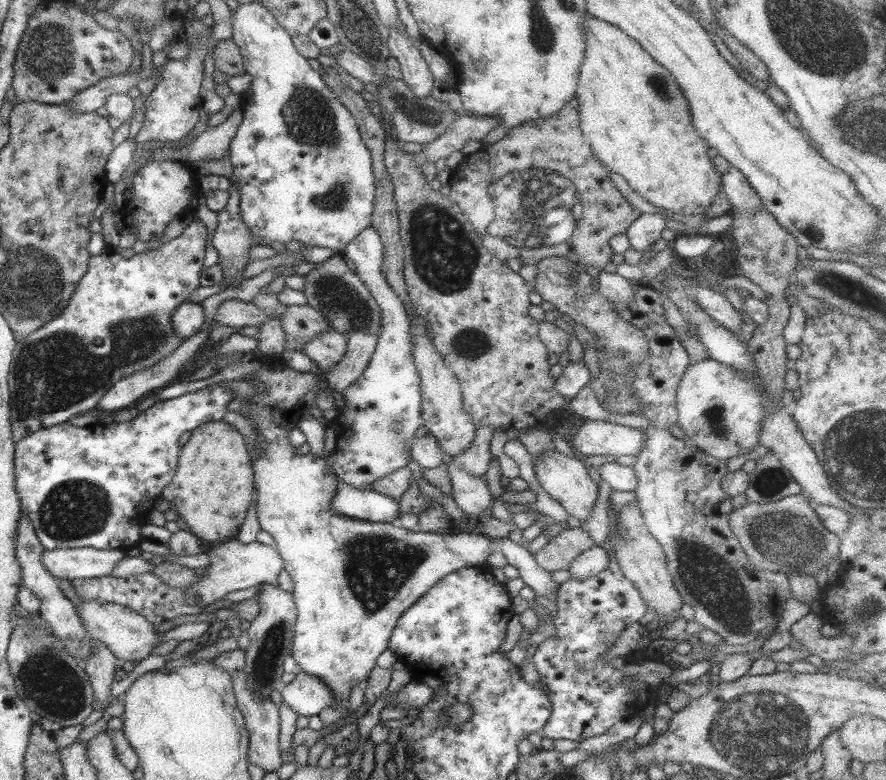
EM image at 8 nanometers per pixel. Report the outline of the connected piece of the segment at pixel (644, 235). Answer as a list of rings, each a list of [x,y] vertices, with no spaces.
[[[641,213],[627,230],[631,248],[644,253],[661,237],[661,232],[666,228],[668,219],[660,213]]]

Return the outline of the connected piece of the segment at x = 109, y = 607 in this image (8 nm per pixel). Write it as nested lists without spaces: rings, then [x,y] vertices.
[[[98,599],[87,601],[77,608],[80,620],[84,625],[86,636],[103,642],[118,658],[119,663],[127,660],[139,662],[150,655],[150,651],[157,646],[158,634],[154,631],[154,624],[146,620],[141,614],[126,606],[100,602]]]

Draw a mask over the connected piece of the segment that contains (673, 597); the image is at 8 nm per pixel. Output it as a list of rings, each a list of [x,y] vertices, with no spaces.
[[[637,501],[628,503],[626,507],[620,507],[617,519],[619,520],[619,532],[614,539],[610,540],[613,544],[609,548],[612,558],[620,565],[622,574],[639,590],[642,600],[656,612],[656,616],[661,622],[660,630],[666,631],[668,624],[675,622],[676,619],[681,619],[681,616],[677,618],[675,614],[679,612],[684,602],[670,576],[664,550],[648,532]]]

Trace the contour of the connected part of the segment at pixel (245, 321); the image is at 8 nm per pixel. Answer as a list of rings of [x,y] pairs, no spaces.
[[[226,300],[216,311],[218,325],[242,329],[242,327],[262,327],[270,321],[268,314],[252,303],[239,300]]]

